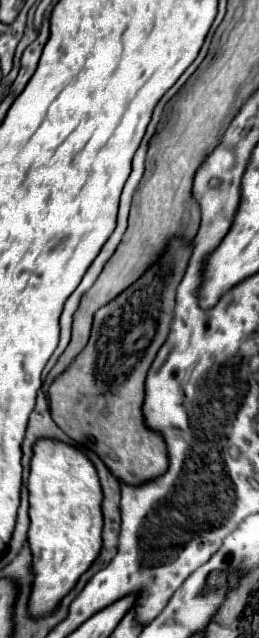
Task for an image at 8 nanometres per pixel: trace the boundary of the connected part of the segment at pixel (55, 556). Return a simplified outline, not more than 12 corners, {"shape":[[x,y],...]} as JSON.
{"shape":[[41,439],[29,469],[33,589],[51,615],[101,551],[101,485]]}

